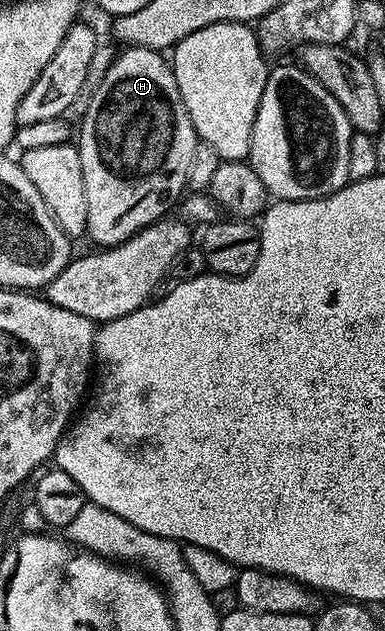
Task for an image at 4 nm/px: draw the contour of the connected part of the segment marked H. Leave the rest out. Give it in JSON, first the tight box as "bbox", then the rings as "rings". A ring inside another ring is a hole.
{"bbox":[76,47,198,247],"rings":[[[126,47],[117,54],[108,73],[101,80],[100,87],[97,87],[95,95],[92,96],[92,103],[81,114],[82,130],[77,130],[76,144],[80,155],[80,167],[84,171],[84,195],[88,195],[88,227],[86,228],[89,240],[95,241],[95,246],[109,247],[120,245],[127,241],[132,235],[136,235],[142,229],[146,229],[153,221],[161,221],[167,216],[170,208],[179,204],[183,196],[182,189],[187,188],[188,166],[192,155],[198,146],[198,132],[192,127],[192,119],[184,107],[184,99],[180,99],[180,91],[176,87],[176,75],[171,62],[166,61],[161,52],[156,49],[139,49],[137,47]]]}

